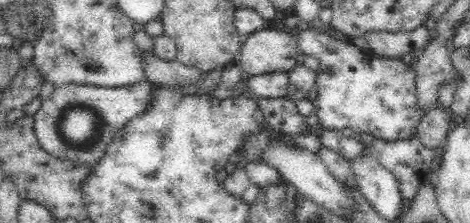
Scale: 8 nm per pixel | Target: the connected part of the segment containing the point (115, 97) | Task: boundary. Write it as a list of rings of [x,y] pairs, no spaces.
[[[144,79],[138,83],[122,87],[100,87],[86,84],[64,84],[53,89],[42,105],[34,113],[34,133],[40,146],[58,159],[86,162],[89,166],[96,165],[104,155],[106,146],[114,139],[115,133],[121,130],[132,118],[147,110],[151,102],[154,83]]]

